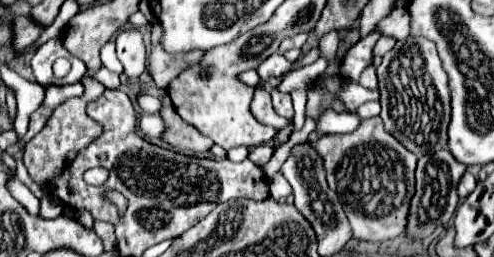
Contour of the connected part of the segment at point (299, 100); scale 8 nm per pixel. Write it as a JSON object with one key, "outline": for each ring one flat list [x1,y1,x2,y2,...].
{"outline":[[294,89,290,93,290,95,292,98,293,108,294,108,294,117,293,117,294,130,293,132,295,132,295,131,300,130,303,127,304,122,305,122,307,91]]}

